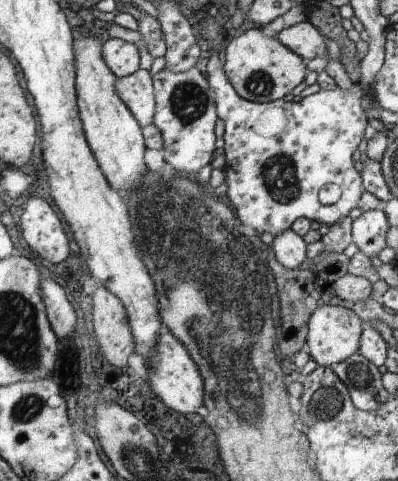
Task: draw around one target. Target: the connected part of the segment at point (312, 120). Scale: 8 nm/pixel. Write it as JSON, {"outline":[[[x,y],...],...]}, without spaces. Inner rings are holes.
{"outline":[[[211,56],[207,63],[208,82],[215,94],[217,115],[224,120],[224,156],[226,162],[227,195],[237,210],[242,227],[248,234],[261,236],[269,232],[279,235],[290,229],[297,218],[316,220],[327,226],[346,218],[366,191],[358,170],[354,168],[354,150],[362,142],[362,134],[368,124],[366,110],[362,106],[364,94],[360,84],[354,84],[350,91],[336,88],[306,96],[299,102],[278,99],[269,103],[252,102],[242,98],[229,78],[219,57]]]}

